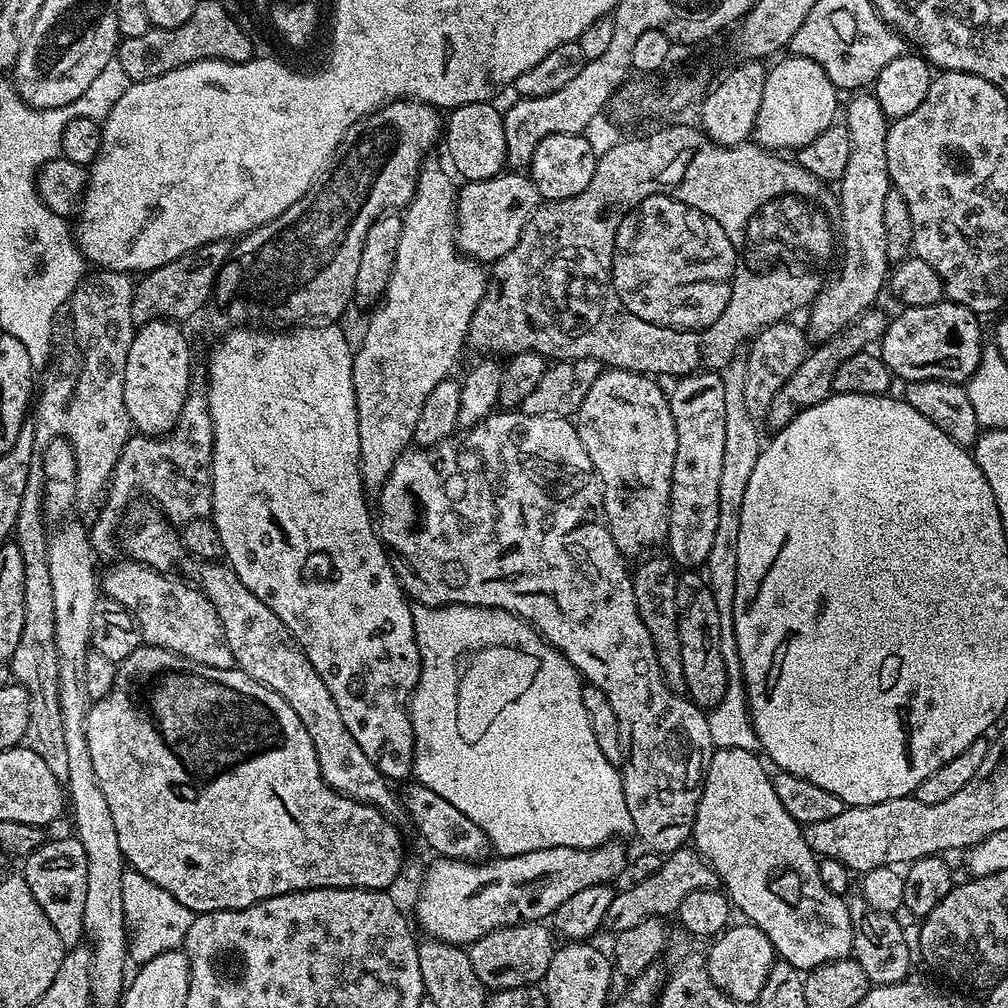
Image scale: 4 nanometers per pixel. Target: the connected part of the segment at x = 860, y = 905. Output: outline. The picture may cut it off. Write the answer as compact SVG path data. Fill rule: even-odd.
M858 894L847 897L850 910L850 930L852 931L852 955L851 959L866 970L866 978L869 985L900 984L909 979L914 954L906 950L906 938L904 937L904 924L896 921L897 917L891 912L874 910L870 902L866 902Z

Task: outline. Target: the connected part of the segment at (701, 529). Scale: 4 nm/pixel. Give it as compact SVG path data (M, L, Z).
M716 370L692 372L679 377L673 384L676 385L670 388L668 401L674 414L674 430L678 430L678 454L674 454L674 474L670 486L666 552L677 569L696 570L707 565L710 545L718 527L718 485L722 475L722 453L726 446L726 386L723 375Z

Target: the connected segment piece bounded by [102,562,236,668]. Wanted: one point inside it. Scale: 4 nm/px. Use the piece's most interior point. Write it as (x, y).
(173, 616)

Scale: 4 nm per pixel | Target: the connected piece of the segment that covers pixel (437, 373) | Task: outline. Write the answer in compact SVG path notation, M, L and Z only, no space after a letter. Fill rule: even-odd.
M425 163L421 168L414 198L403 209L402 238L398 242L390 282L382 299L375 305L376 313L368 320L368 329L360 340L360 348L358 344L352 357L360 473L365 489L372 494L379 493L380 487L392 473L394 462L412 444L414 426L426 402L426 394L430 394L438 382L449 379L451 372L448 371L455 366L460 351L465 351L474 310L478 310L478 302L488 289L489 273L485 265L464 255L456 246L457 181L432 163Z

